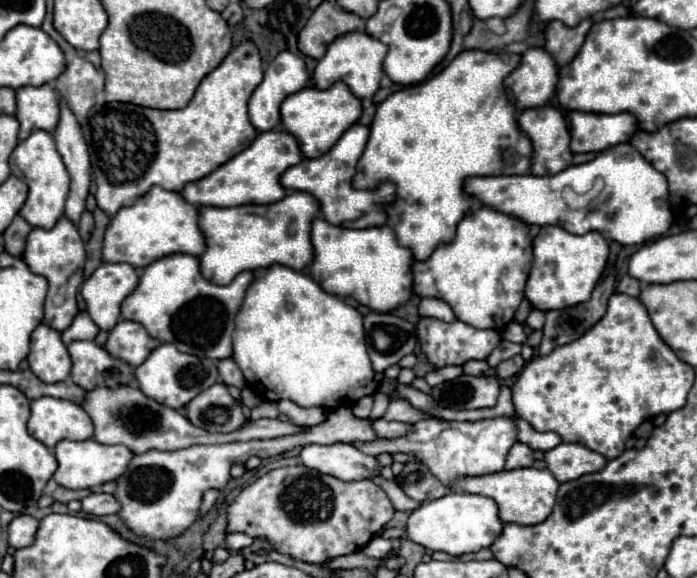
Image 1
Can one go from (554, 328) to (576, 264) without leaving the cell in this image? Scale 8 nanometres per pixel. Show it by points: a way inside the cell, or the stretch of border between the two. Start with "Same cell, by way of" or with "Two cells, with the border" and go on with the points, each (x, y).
Two cells, with the border (545, 313), (550, 310), (576, 307), (578, 304), (582, 304), (582, 302), (587, 302), (591, 298), (594, 288), (603, 277)

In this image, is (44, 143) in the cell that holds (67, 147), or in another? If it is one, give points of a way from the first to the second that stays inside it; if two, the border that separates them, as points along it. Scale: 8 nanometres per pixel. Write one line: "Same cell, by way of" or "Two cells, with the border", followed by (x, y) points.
Two cells, with the border (53, 133), (58, 154), (62, 157), (64, 166), (71, 178), (69, 194), (65, 203), (65, 215)

